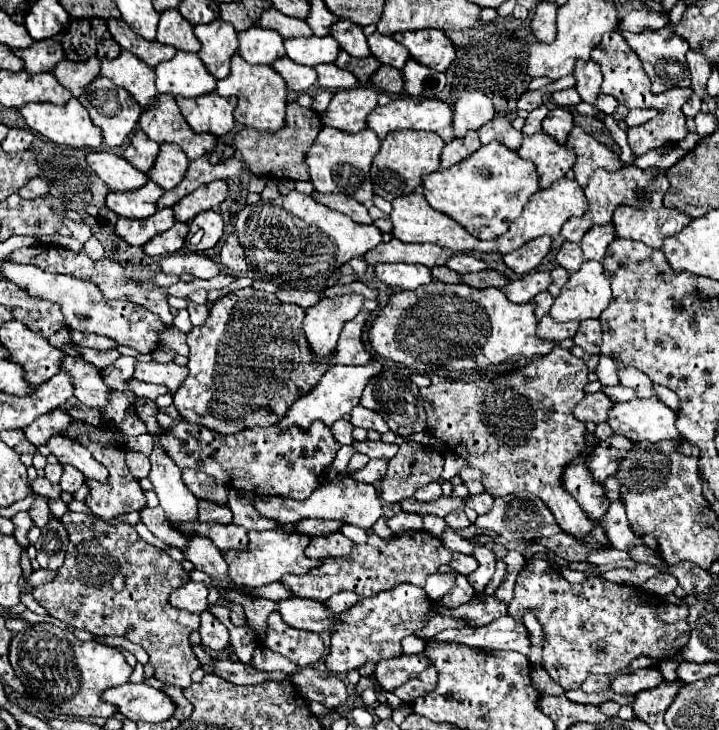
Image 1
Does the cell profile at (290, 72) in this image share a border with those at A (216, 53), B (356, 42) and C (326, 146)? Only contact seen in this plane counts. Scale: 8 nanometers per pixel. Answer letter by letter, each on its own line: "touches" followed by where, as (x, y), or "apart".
A: apart
B: apart
C: apart

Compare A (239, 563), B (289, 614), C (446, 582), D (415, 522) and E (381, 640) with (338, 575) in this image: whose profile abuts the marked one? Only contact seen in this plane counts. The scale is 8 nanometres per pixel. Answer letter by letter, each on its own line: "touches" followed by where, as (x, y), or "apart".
A: touches (300, 574)
B: touches (308, 599)
C: touches (427, 577)
D: touches (408, 531)
E: touches (393, 588)

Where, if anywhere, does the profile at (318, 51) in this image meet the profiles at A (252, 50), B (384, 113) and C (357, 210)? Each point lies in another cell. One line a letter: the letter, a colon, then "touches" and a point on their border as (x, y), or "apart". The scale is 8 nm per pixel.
A: touches (284, 47)
B: apart
C: apart

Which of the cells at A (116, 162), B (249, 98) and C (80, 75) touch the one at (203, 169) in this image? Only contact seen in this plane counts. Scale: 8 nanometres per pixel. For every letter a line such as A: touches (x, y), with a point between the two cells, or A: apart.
A: apart
B: apart
C: apart

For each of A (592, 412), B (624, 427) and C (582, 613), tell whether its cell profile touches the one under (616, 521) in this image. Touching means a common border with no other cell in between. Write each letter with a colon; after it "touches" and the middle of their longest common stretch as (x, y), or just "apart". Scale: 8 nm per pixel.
A: apart
B: apart
C: apart

